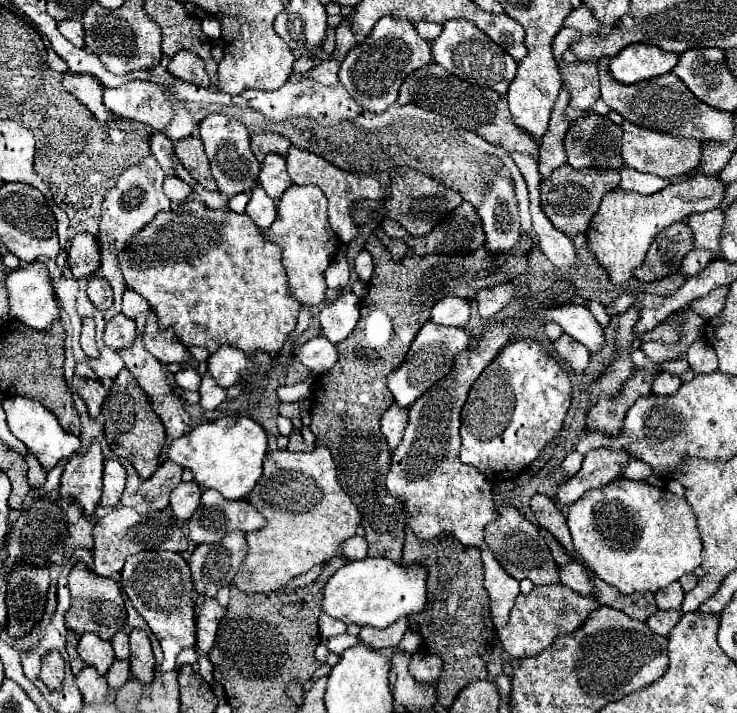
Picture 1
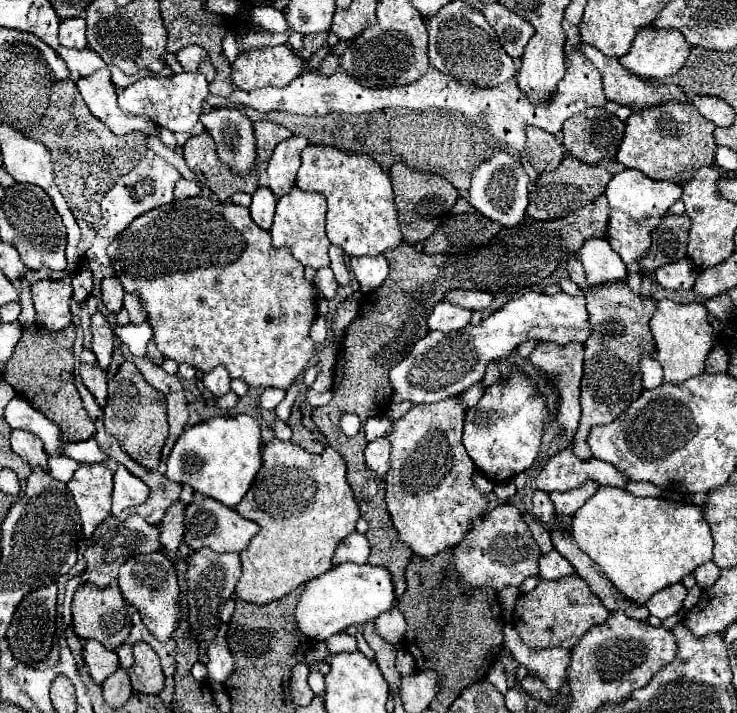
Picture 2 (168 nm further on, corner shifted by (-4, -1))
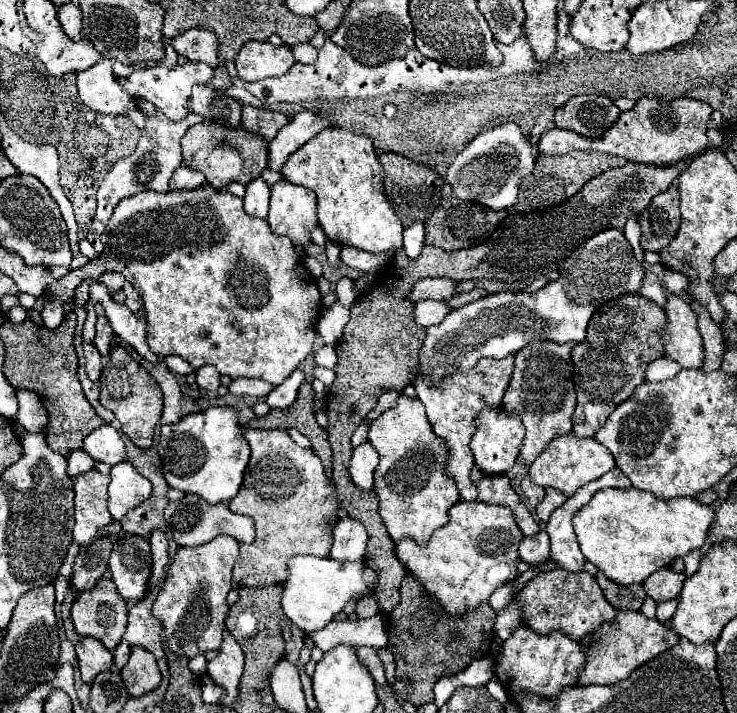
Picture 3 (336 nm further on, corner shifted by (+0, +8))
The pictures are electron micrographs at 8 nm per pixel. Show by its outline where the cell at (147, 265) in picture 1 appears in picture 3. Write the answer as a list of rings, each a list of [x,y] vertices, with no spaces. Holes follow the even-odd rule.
[[[210,185],[168,193],[142,191],[118,203],[102,233],[102,243],[104,251],[100,259],[88,261],[82,269],[74,269],[66,277],[52,281],[48,291],[56,299],[70,301],[80,281],[98,279],[106,271],[120,271],[142,293],[148,319],[148,345],[156,355],[178,355],[194,369],[214,365],[220,375],[232,379],[246,377],[280,385],[312,351],[322,307],[316,279],[300,263],[292,241],[274,235],[264,219],[248,215],[240,197]]]

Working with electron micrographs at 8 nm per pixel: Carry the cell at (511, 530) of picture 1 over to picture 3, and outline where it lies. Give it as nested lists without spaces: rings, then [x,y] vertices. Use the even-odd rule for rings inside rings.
[[[460,501],[450,509],[448,525],[438,529],[426,547],[416,545],[412,539],[402,539],[396,553],[450,615],[460,615],[470,607],[478,607],[498,587],[518,577],[518,545],[522,539],[524,535],[508,507]]]

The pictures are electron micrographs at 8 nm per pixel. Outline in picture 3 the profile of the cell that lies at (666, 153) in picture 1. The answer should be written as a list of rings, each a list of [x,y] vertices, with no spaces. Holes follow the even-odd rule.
[[[642,97],[636,101],[634,109],[622,113],[618,121],[612,125],[608,135],[600,139],[588,139],[582,135],[576,135],[572,131],[560,131],[550,129],[544,131],[536,143],[540,153],[570,153],[572,149],[590,149],[590,151],[602,151],[610,155],[626,157],[628,161],[636,163],[648,163],[648,165],[674,165],[682,159],[700,155],[708,147],[708,119],[710,119],[712,107],[704,101],[696,99],[652,99]]]

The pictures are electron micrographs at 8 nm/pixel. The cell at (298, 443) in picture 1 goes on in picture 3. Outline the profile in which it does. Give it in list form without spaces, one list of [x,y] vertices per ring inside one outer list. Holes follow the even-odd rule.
[[[302,383],[298,389],[296,401],[286,407],[286,409],[272,409],[266,417],[254,419],[250,427],[276,427],[276,429],[286,429],[286,427],[296,427],[302,435],[306,435],[312,443],[312,451],[324,461],[330,463],[332,451],[328,445],[328,435],[326,431],[316,423],[314,409],[312,409],[312,387],[308,383]]]

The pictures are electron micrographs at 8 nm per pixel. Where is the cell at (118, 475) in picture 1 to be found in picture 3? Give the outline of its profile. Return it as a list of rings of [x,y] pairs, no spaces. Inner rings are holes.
[[[122,461],[112,467],[110,471],[110,485],[108,485],[108,509],[114,519],[124,519],[124,515],[146,501],[152,493],[152,485],[146,477],[136,473],[132,463]]]

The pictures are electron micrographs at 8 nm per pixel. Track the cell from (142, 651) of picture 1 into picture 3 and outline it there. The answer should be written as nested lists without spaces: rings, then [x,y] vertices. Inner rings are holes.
[[[132,647],[130,661],[120,671],[122,681],[132,697],[140,697],[160,685],[160,669],[156,657],[144,647]]]

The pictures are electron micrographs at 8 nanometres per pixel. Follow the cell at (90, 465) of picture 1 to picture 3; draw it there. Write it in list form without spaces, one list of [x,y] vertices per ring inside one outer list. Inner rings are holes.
[[[98,469],[86,471],[74,481],[74,505],[76,505],[76,525],[74,525],[74,541],[78,545],[88,545],[98,529],[106,527],[112,521],[112,515],[108,513],[106,501],[108,501],[108,483],[110,477],[100,473]]]

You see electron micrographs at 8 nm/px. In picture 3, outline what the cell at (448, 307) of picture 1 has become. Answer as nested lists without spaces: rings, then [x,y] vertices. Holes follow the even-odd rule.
[[[428,299],[428,301],[416,303],[414,319],[416,319],[418,325],[430,327],[430,325],[440,323],[450,311],[452,311],[452,307],[446,301],[432,301],[432,299]]]

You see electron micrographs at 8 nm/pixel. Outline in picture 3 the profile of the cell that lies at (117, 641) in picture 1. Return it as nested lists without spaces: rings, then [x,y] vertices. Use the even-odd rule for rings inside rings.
[[[120,641],[120,645],[112,653],[114,653],[116,669],[122,669],[128,663],[128,657],[130,657],[130,645],[126,641]]]

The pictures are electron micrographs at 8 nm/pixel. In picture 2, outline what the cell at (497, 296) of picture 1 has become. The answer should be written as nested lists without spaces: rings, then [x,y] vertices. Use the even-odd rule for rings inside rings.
[[[450,290],[444,300],[450,304],[468,308],[468,310],[486,310],[492,304],[492,294],[488,292],[478,292],[478,290]]]

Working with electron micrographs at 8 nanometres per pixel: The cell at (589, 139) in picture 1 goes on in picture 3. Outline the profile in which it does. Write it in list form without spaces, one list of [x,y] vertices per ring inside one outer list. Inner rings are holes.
[[[578,95],[570,97],[554,113],[554,123],[560,129],[574,131],[582,137],[602,137],[618,119],[620,109],[608,97]]]

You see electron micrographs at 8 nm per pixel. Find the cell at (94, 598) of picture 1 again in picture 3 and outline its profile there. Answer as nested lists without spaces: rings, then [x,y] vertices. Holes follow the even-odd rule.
[[[100,579],[92,589],[80,593],[76,597],[76,601],[72,603],[72,621],[74,621],[78,635],[96,637],[110,651],[120,643],[120,639],[124,635],[124,629],[126,629],[126,623],[128,623],[126,613],[128,613],[126,601],[118,595],[118,591],[116,591],[116,587],[110,579]]]

